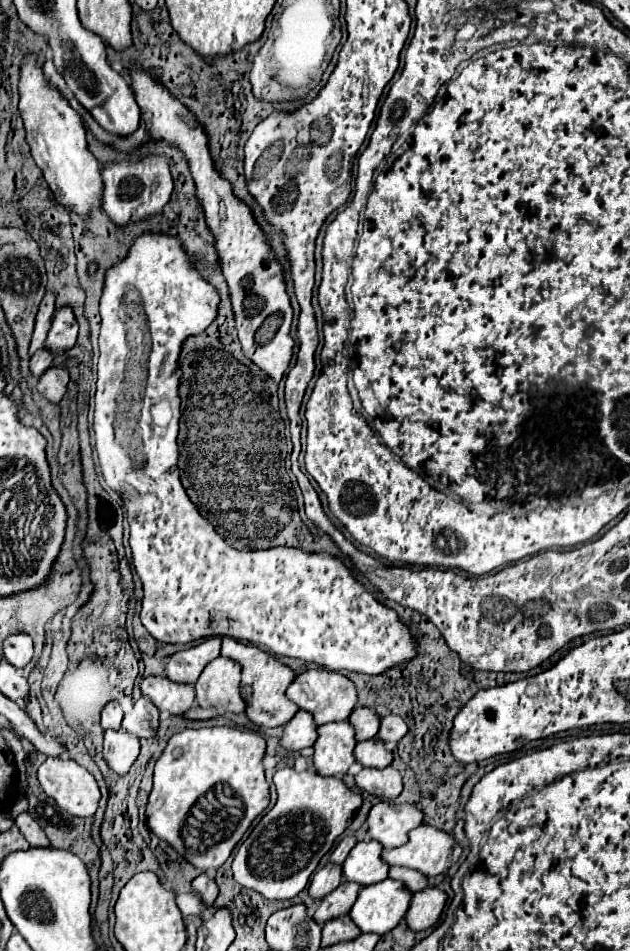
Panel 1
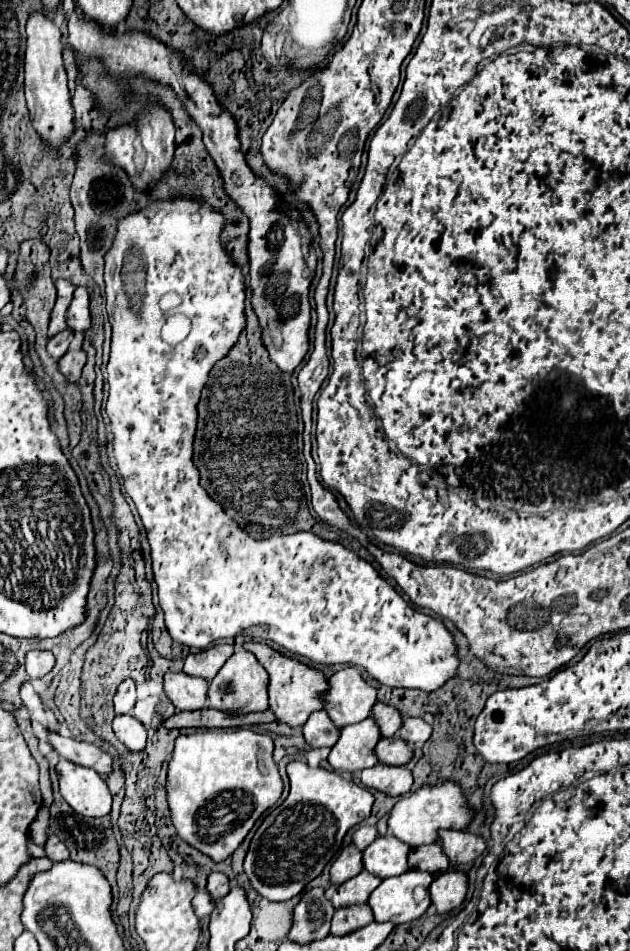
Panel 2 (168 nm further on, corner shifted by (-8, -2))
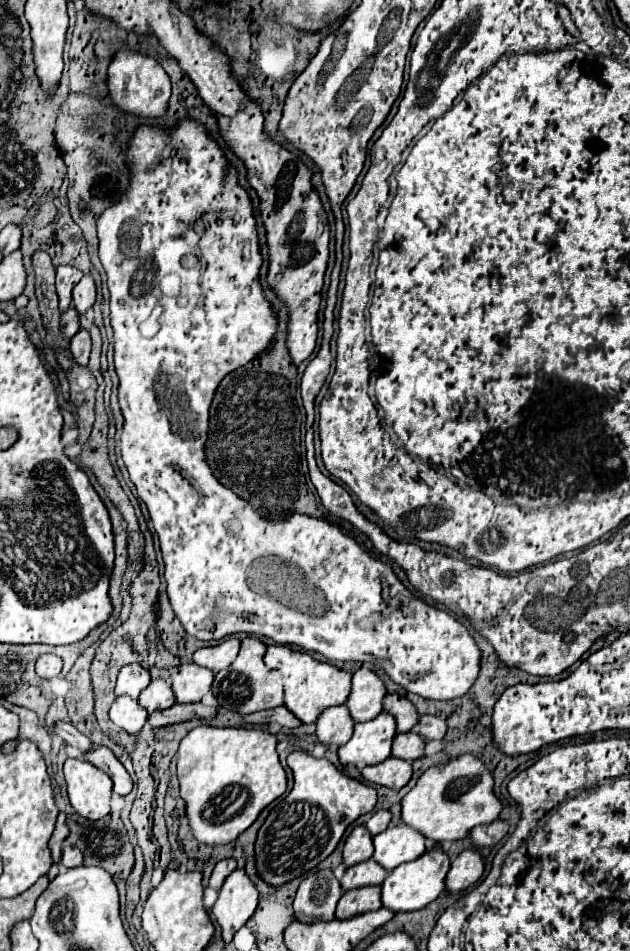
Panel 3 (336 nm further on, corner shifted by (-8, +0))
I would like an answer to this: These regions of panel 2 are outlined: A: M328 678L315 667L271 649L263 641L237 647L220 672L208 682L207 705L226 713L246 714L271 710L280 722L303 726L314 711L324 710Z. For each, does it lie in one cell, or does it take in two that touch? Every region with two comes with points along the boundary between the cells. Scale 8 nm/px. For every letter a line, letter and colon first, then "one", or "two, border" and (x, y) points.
A: two, border (241, 647), (248, 650), (255, 657), (268, 675), (267, 693), (270, 709)

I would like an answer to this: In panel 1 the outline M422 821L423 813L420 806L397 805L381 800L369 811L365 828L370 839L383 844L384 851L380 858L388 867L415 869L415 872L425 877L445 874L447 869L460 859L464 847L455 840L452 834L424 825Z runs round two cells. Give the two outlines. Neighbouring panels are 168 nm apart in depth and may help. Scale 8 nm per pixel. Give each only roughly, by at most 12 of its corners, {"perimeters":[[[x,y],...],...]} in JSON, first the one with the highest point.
{"perimeters":[[[381,800],[365,828],[384,849],[405,844],[420,806]],[[421,824],[408,841],[384,849],[388,867],[425,877],[445,874],[463,845],[452,834]]]}

